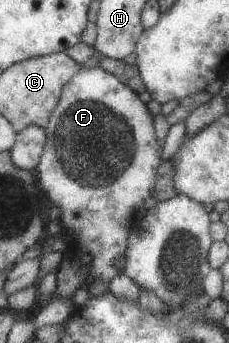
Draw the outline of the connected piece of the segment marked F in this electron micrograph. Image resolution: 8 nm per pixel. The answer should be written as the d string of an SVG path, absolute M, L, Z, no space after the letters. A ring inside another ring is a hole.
M80 66L80 71L64 85L60 101L58 101L58 105L56 105L54 111L52 111L52 115L50 115L50 119L46 124L45 146L36 169L38 170L38 185L42 188L50 201L61 210L60 221L62 227L64 227L64 230L73 231L73 243L75 244L73 251L84 251L84 253L92 255L92 263L90 263L90 267L86 267L86 269L88 269L88 273L86 273L86 278L88 278L87 282L85 282L86 285L96 279L100 280L102 283L110 283L114 277L123 273L123 270L115 265L115 261L119 257L126 255L128 242L130 241L130 231L132 231L132 227L134 227L132 221L134 221L134 218L138 217L140 211L143 210L144 202L148 197L152 197L152 191L154 191L154 187L156 187L156 185L154 185L154 183L156 183L156 169L158 169L160 163L164 162L160 155L160 145L158 145L158 141L156 141L156 133L153 128L153 115L150 114L146 104L140 99L139 95L124 83L120 82L118 77L107 73L104 69L101 69L100 66Z

